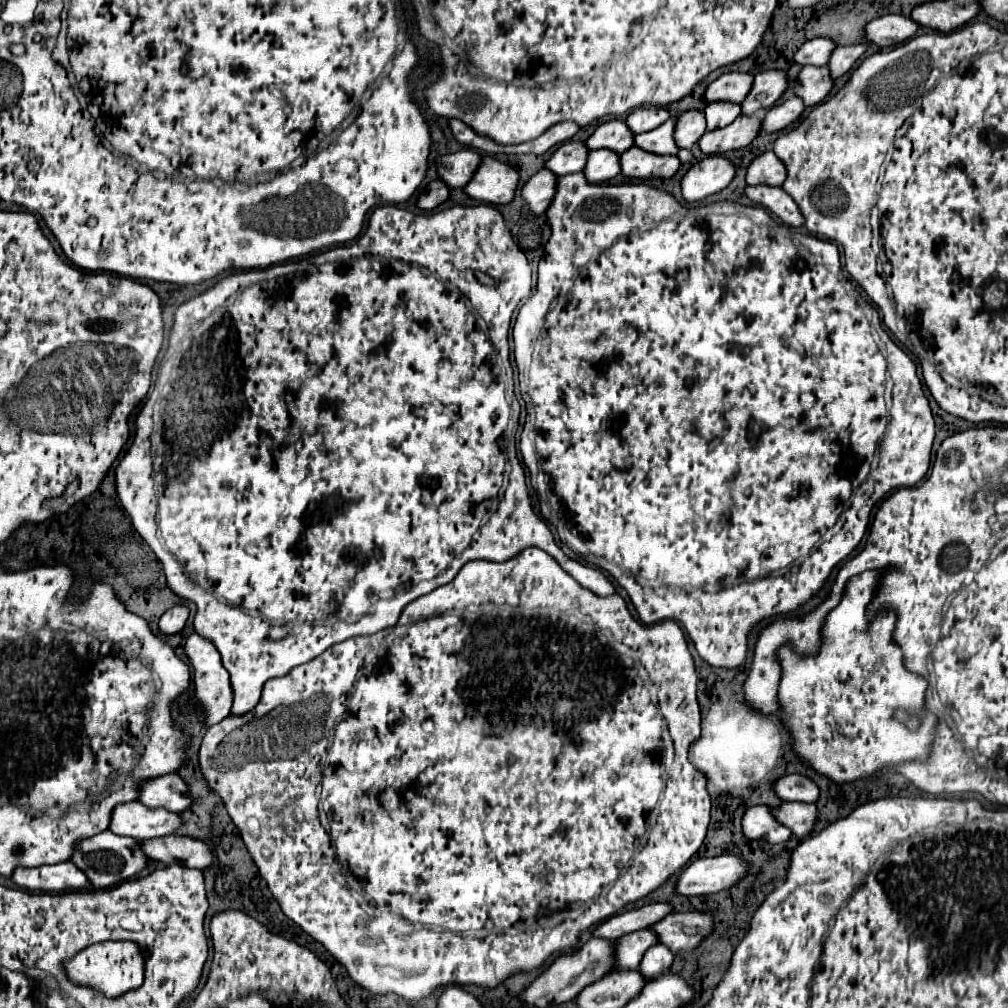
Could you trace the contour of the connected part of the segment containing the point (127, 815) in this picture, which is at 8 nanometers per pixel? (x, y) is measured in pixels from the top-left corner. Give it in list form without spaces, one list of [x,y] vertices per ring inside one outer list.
[[[140,801],[118,805],[110,823],[112,833],[142,841],[172,835],[178,831],[178,827],[182,827],[182,817],[178,813],[166,809],[150,809]]]

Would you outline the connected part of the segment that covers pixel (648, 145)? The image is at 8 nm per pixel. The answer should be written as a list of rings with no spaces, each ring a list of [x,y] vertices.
[[[670,117],[666,123],[662,123],[660,127],[648,131],[648,133],[640,133],[634,137],[634,143],[644,149],[644,151],[652,151],[658,155],[678,155],[678,145],[674,143],[674,123],[676,117]]]

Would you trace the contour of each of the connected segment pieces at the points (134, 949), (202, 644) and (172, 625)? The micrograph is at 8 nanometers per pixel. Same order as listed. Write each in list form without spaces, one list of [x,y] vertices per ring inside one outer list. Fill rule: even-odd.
[[[102,941],[92,943],[92,947],[78,951],[76,957],[68,959],[64,963],[66,977],[76,983],[90,989],[100,991],[106,997],[120,997],[128,991],[138,989],[144,983],[144,953],[134,941]]]
[[[192,633],[186,641],[186,655],[192,663],[194,669],[194,699],[200,705],[200,709],[206,713],[206,725],[216,725],[220,723],[224,717],[230,715],[230,707],[232,707],[232,685],[230,685],[230,677],[228,671],[224,669],[218,649],[214,645],[210,645],[210,641],[206,641],[204,637],[200,637],[198,633]]]
[[[174,605],[172,609],[168,609],[162,617],[160,617],[160,629],[166,635],[176,635],[178,631],[182,631],[186,619],[188,619],[188,607],[186,605]]]

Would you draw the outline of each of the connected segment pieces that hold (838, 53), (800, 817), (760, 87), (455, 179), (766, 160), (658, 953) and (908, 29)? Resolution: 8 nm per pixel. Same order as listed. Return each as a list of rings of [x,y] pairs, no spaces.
[[[868,43],[836,47],[836,51],[832,53],[830,63],[828,63],[828,67],[830,67],[830,75],[832,75],[834,79],[846,75],[846,73],[854,67],[854,63],[866,53],[866,49],[868,49]]]
[[[788,801],[776,807],[774,815],[782,825],[790,827],[792,833],[800,839],[808,837],[818,823],[818,807],[812,803],[798,803],[798,801],[790,803]]]
[[[780,69],[762,71],[754,77],[754,87],[742,103],[744,115],[762,113],[764,109],[772,107],[788,89],[788,73]]]
[[[464,149],[452,155],[438,157],[438,173],[446,185],[462,189],[474,177],[474,171],[478,171],[480,163],[482,155],[478,151]]]
[[[772,151],[758,155],[750,163],[746,173],[748,185],[782,185],[784,179],[786,179],[786,167]]]
[[[658,943],[658,945],[654,945],[654,947],[650,947],[646,951],[646,955],[644,955],[638,971],[646,979],[656,979],[656,977],[660,977],[662,973],[666,973],[670,969],[672,961],[674,961],[674,955],[670,953],[670,949],[666,945]]]
[[[884,15],[866,25],[866,39],[878,47],[892,47],[914,37],[918,23],[906,15]]]

